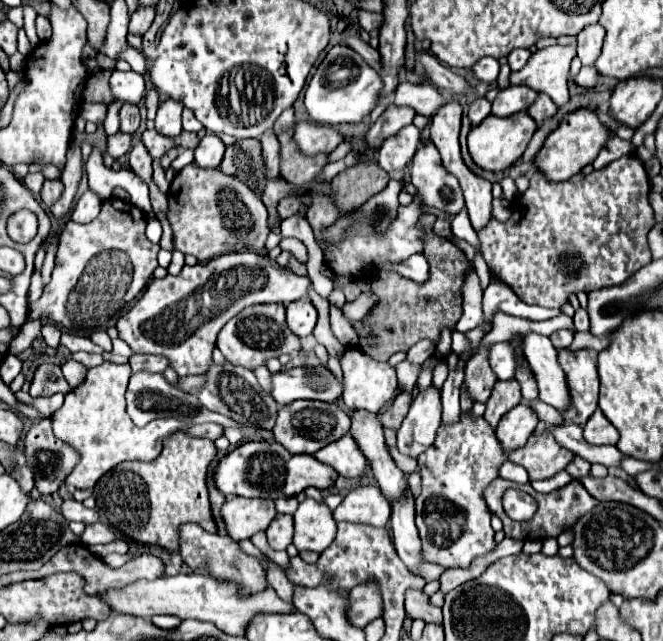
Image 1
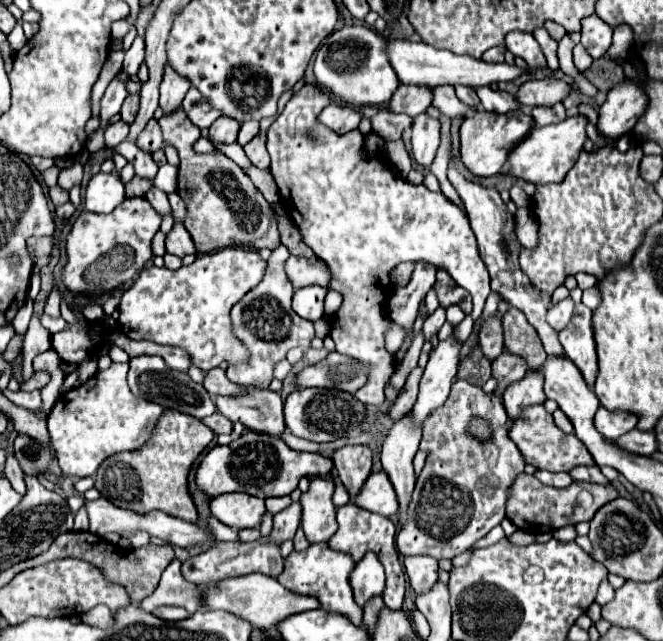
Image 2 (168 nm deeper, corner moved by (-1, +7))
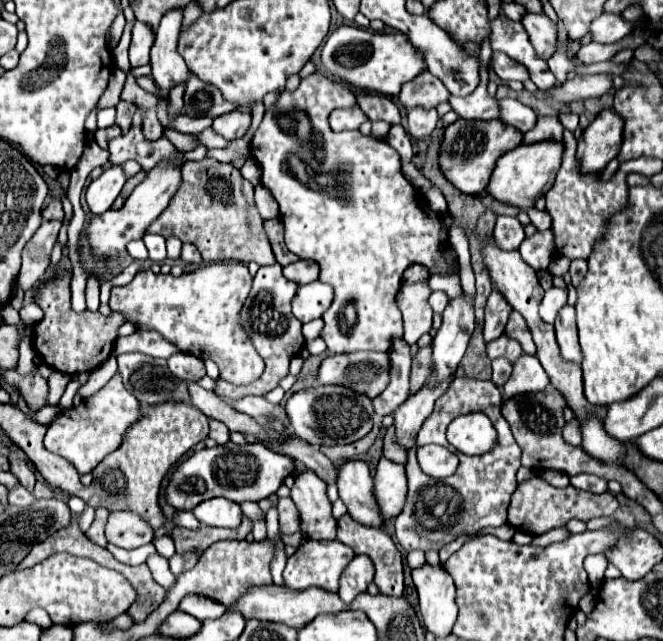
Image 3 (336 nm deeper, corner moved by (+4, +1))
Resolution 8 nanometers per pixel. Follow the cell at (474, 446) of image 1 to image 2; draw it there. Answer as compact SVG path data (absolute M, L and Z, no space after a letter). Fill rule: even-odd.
M456 379L452 385L452 393L448 401L426 419L422 429L422 441L420 449L428 453L426 465L422 473L418 475L416 489L412 493L412 501L408 507L408 521L400 529L396 537L396 545L400 555L412 557L412 555L428 555L434 559L454 559L456 555L462 555L468 551L478 539L482 539L492 527L496 527L506 517L506 499L508 499L508 487L514 481L516 475L524 471L524 459L518 451L518 447L508 437L508 415L504 411L504 405L498 397L484 395L480 387L474 387L462 379ZM472 419L486 419L490 423L490 439L480 441L474 435L468 433L468 425Z

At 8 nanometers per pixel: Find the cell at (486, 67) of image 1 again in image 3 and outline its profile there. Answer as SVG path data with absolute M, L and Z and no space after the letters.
M495 51L491 57L491 67L503 81L527 81L529 79L529 71L525 69L525 65L513 61L505 53Z

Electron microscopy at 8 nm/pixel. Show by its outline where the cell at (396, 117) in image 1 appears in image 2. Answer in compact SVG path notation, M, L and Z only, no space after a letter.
M400 85L390 103L386 105L388 111L392 113L404 113L410 117L416 117L424 113L432 103L432 93L430 87L416 87L416 85Z

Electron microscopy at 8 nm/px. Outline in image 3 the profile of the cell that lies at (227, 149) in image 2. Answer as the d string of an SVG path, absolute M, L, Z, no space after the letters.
M167 127L165 129L165 133L163 133L175 147L179 147L179 149L185 149L185 151L191 151L193 147L197 147L199 143L195 143L189 135L185 135L185 133L179 133L179 131L175 131L175 129L171 129L171 127Z

